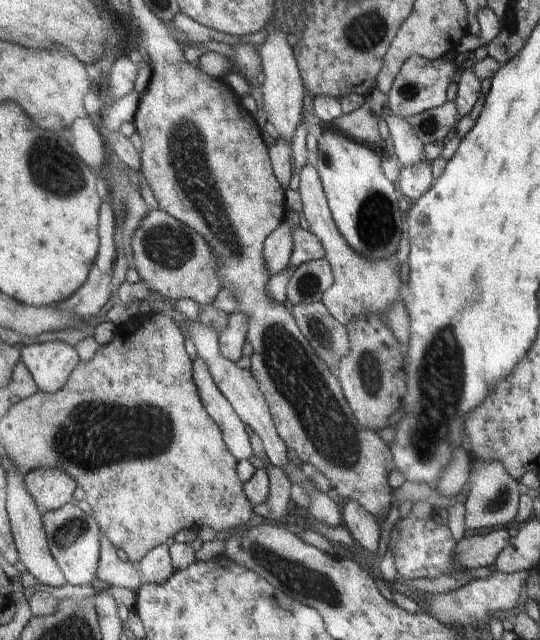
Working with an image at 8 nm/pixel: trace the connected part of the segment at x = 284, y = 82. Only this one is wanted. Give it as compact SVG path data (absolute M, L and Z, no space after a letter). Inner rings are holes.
M268 23L265 27L267 36L265 42L259 46L262 66L264 67L262 82L262 95L264 97L264 111L269 121L277 129L280 138L287 140L290 144L295 137L297 127L301 123L306 85L294 54L294 48L289 47L287 35L281 31L271 30Z

